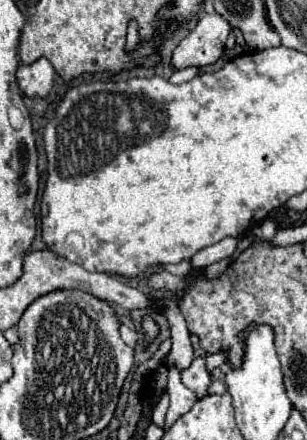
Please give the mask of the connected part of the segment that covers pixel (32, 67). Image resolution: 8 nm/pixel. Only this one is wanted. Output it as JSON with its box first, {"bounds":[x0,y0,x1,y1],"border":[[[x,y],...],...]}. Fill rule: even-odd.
{"bounds":[16,58,54,96],"border":[[[38,58],[32,64],[20,64],[16,78],[24,94],[46,96],[54,82],[54,68],[46,58]]]}

